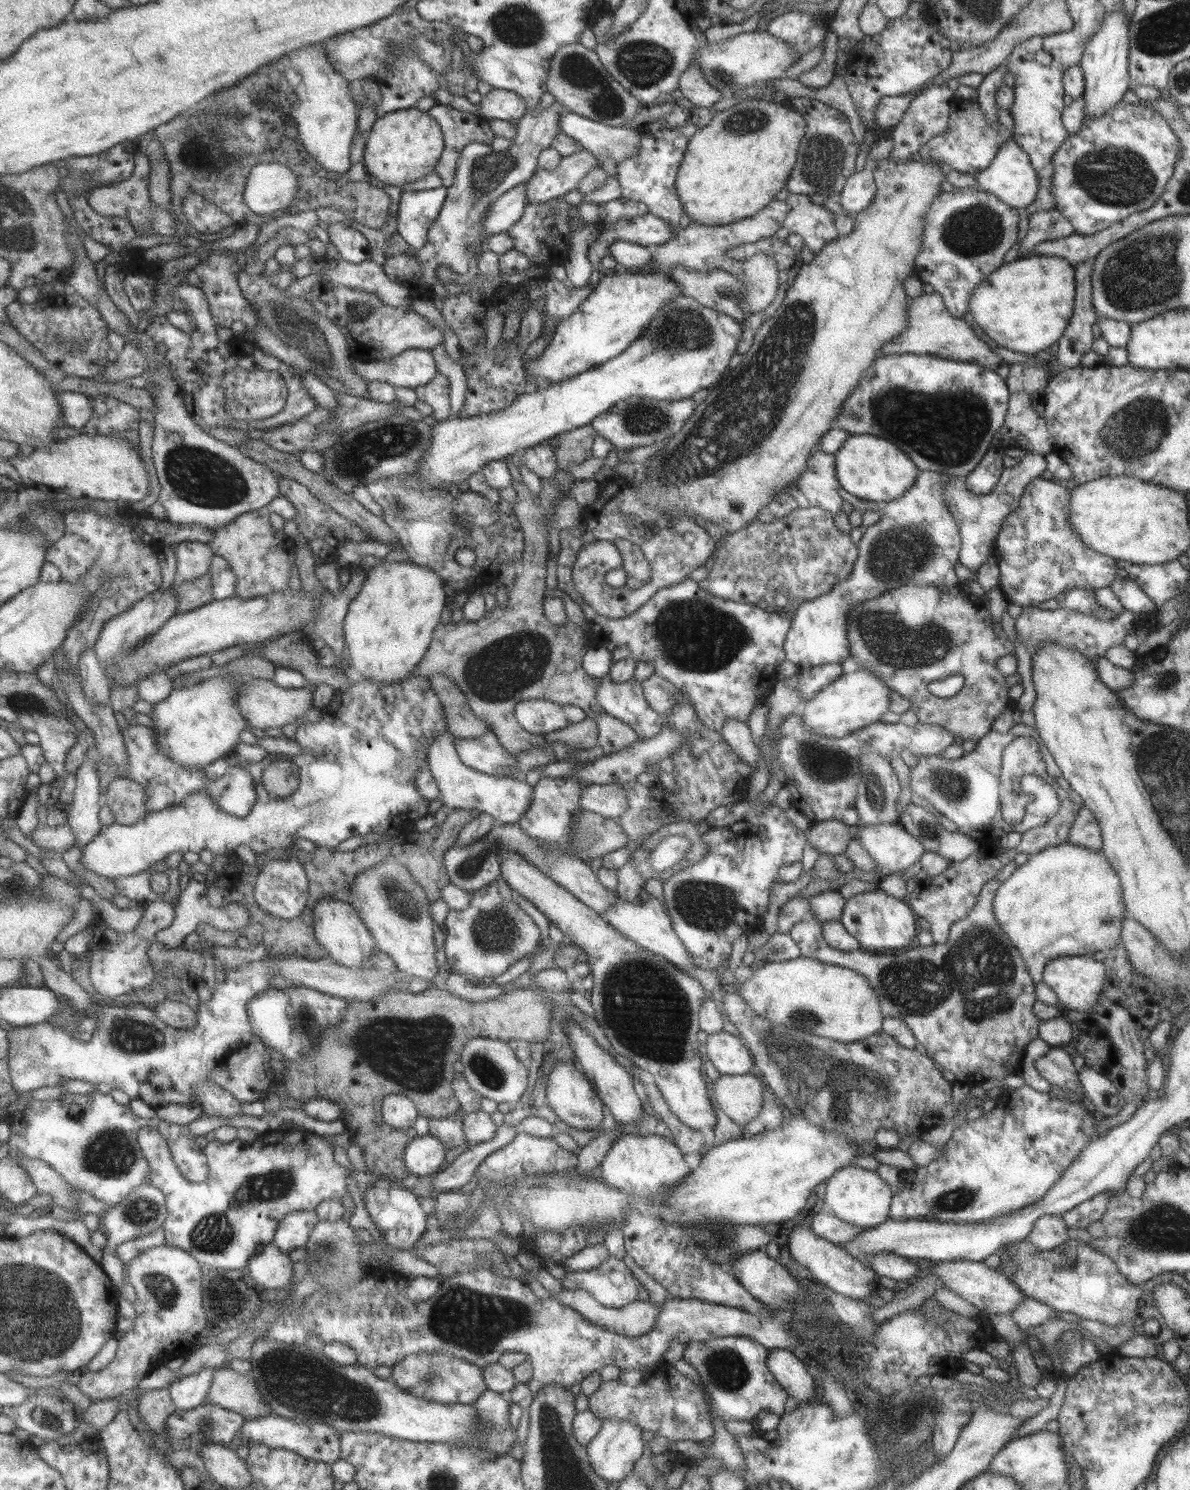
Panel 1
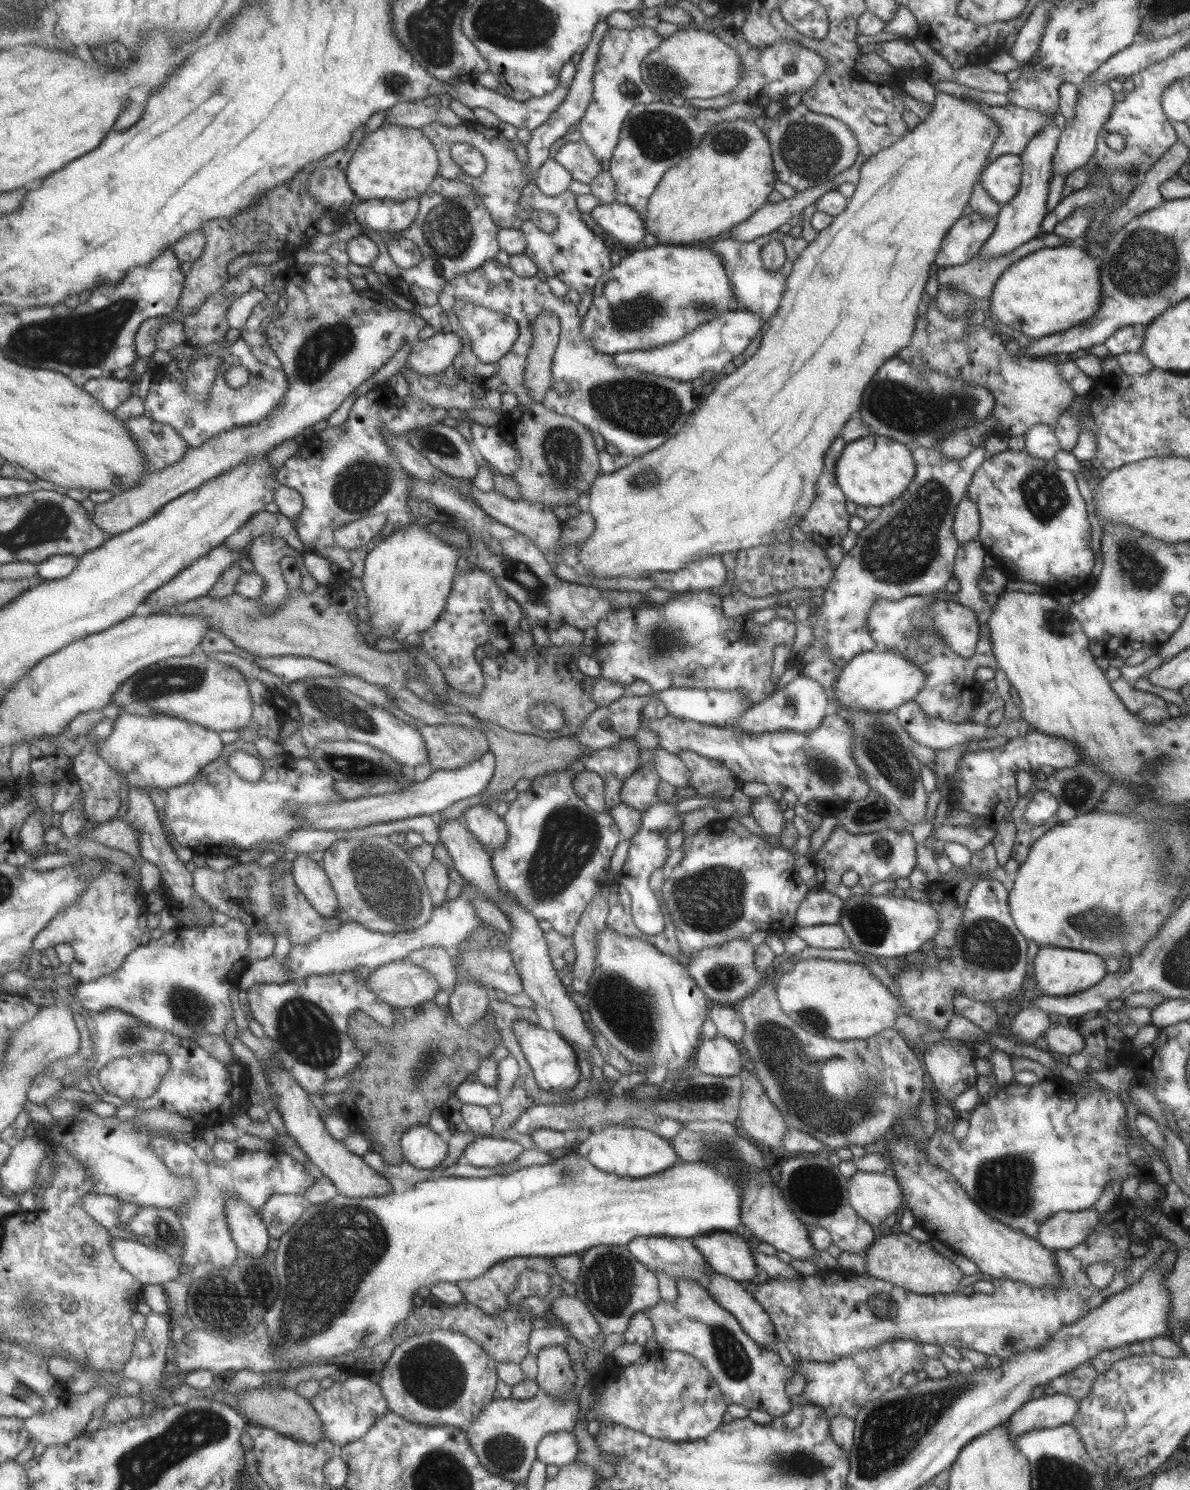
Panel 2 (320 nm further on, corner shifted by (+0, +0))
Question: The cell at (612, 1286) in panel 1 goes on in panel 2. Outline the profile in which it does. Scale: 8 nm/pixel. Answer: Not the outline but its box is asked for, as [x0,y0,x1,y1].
[574,1246,660,1334]

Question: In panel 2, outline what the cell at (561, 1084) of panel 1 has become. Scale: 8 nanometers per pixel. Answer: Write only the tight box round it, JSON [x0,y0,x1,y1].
[511,1018,581,1094]

